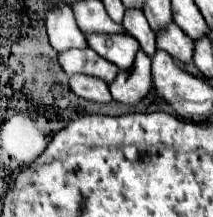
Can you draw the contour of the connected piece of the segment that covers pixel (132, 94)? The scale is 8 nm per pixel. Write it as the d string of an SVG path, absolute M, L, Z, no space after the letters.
M142 50L136 54L134 66L130 70L118 72L116 80L110 84L112 98L120 104L138 104L142 98L148 96L152 88L152 72L150 72L150 58L142 54Z

